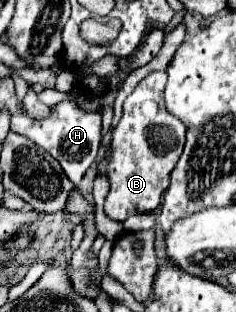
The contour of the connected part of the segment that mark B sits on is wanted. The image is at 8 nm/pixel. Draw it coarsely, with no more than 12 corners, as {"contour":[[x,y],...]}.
{"contour":[[166,71],[126,97],[104,213],[154,211],[186,127],[162,97]]}

